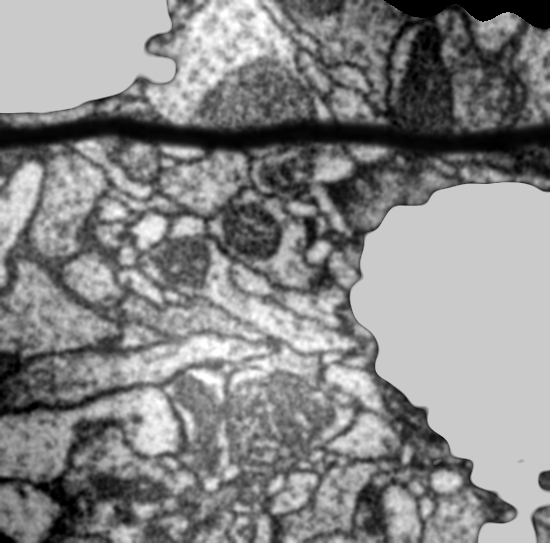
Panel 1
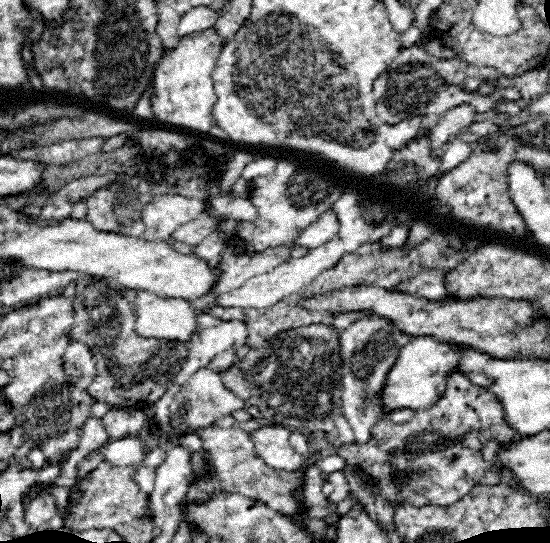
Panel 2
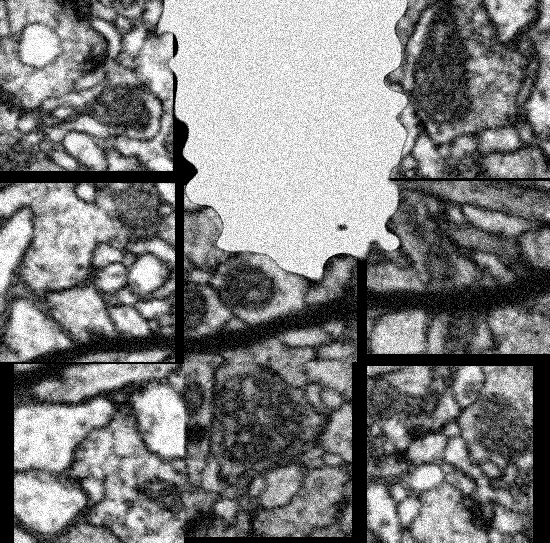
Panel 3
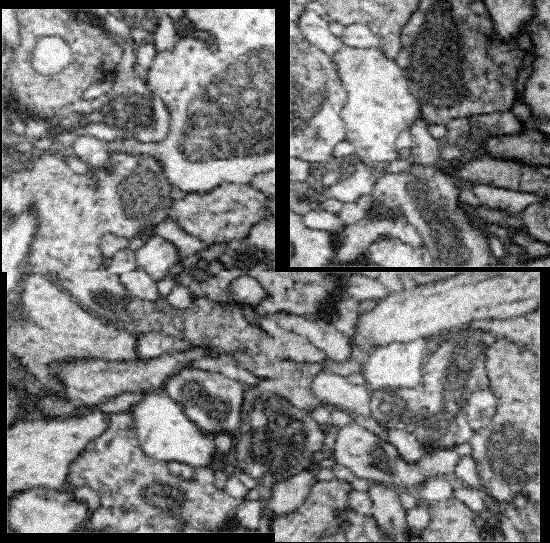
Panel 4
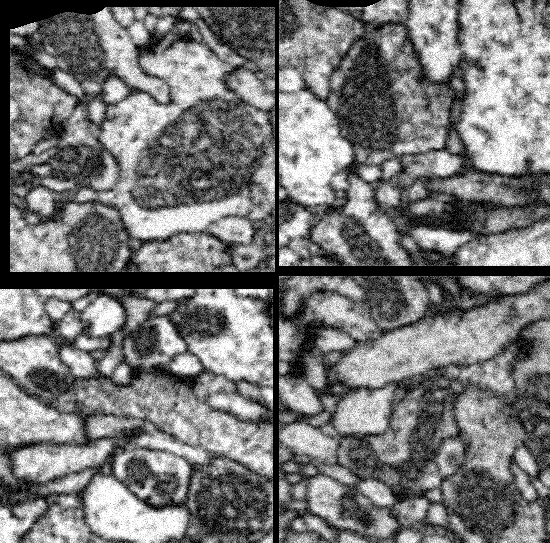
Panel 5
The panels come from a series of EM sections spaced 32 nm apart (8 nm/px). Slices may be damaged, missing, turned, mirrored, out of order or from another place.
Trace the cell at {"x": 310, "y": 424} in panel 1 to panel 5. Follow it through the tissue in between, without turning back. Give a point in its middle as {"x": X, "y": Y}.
{"x": 229, "y": 504}

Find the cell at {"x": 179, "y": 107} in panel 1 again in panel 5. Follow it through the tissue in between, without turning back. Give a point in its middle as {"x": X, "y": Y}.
{"x": 181, "y": 165}

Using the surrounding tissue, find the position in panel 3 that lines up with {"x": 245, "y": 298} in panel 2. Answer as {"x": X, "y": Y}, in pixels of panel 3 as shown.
{"x": 308, "y": 336}

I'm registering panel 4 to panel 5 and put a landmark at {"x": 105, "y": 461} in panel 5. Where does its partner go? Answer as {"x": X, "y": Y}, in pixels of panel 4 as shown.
{"x": 160, "y": 381}

